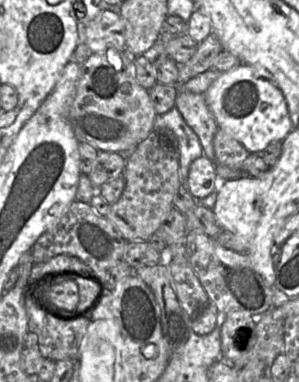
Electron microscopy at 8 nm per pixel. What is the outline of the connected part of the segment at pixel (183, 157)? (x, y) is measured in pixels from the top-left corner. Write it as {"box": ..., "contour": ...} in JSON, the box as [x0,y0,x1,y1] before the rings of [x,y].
{"box":[155,107,204,188],"contour":[[[175,107],[165,114],[156,116],[155,130],[162,132],[176,147],[179,154],[179,181],[187,188],[191,163],[204,155],[198,136]]]}

